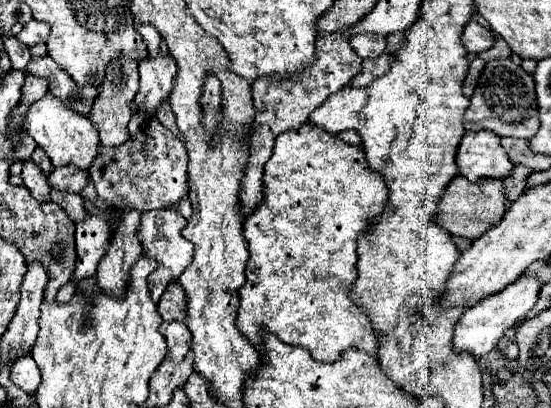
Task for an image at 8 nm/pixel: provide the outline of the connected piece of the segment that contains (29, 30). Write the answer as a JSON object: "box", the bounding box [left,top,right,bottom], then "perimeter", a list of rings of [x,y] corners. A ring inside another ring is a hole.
{"box":[16,19,50,47],"perimeter":[[[36,19],[28,21],[24,25],[24,29],[16,35],[16,39],[26,45],[26,47],[34,47],[38,43],[46,43],[48,41],[48,35],[50,35],[50,27],[46,27],[44,23],[38,23]]]}

